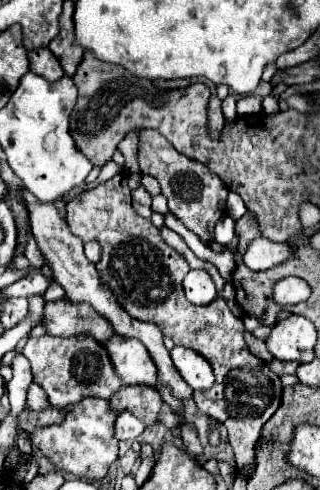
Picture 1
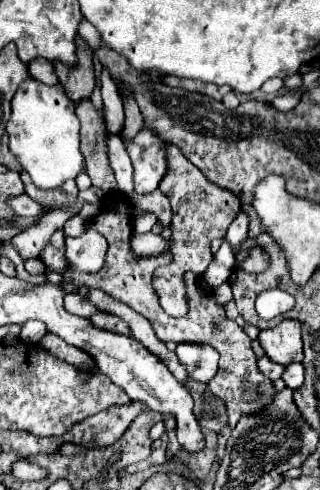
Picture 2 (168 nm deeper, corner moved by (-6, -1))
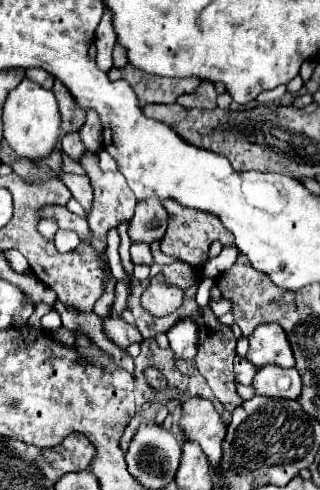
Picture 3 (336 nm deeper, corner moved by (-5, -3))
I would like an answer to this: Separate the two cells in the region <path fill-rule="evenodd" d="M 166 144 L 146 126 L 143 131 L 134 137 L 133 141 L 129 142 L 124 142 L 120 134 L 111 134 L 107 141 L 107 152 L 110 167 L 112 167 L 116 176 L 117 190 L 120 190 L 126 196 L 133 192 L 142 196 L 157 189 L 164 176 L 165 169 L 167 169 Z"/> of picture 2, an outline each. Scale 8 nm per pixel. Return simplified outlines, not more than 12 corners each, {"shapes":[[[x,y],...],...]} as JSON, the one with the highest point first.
{"shapes":[[[146,126],[125,142],[137,195],[159,187],[166,144]],[[120,134],[108,138],[117,190],[134,192],[133,165]]]}

